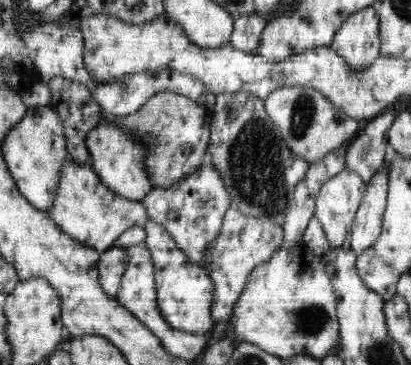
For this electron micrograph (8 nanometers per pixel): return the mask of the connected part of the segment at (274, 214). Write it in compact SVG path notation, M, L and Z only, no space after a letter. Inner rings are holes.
M235 92L221 93L215 97L216 102L211 116L207 154L210 164L225 182L225 189L229 190L231 205L247 217L282 226L285 223L295 188L303 180L310 163L290 151L290 148L282 140L279 129L267 118L264 101L258 96L247 92ZM235 108L237 118L229 120L229 112L233 112Z

